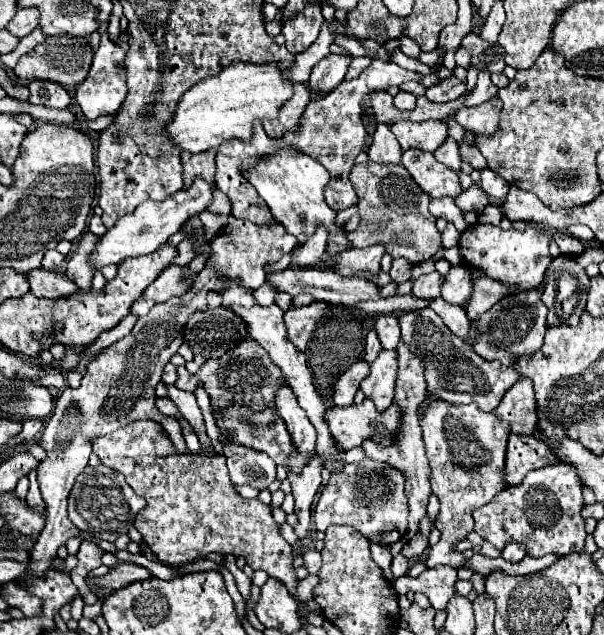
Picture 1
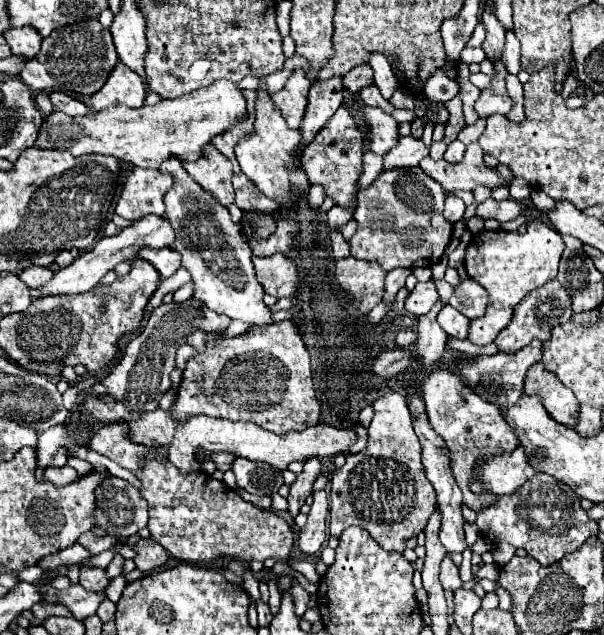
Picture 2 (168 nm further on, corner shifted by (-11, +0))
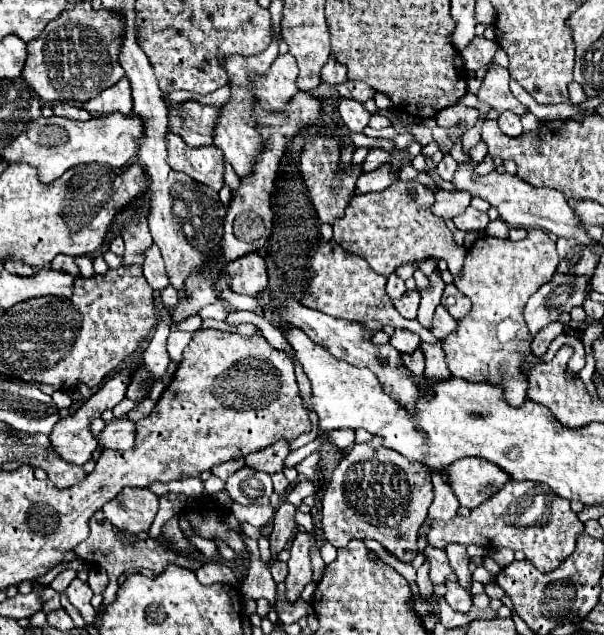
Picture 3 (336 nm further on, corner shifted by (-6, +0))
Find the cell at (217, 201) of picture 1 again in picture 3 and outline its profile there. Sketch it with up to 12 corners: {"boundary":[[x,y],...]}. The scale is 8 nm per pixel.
{"boundary":[[167,135],[169,165],[219,191],[223,153]]}

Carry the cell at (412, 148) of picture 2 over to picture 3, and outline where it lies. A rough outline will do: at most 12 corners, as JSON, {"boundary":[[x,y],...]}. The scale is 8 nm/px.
{"boundary":[[391,161],[357,179],[357,191],[383,191],[397,181]]}

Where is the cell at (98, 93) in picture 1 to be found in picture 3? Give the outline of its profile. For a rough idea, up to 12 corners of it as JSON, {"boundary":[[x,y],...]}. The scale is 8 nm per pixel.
{"boundary":[[123,77],[83,105],[91,115],[131,113],[131,85]]}

